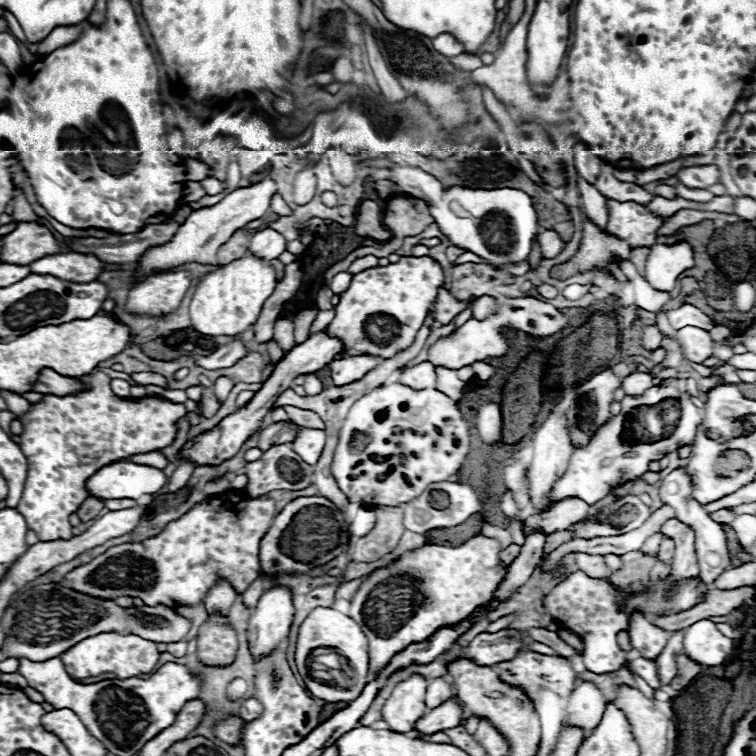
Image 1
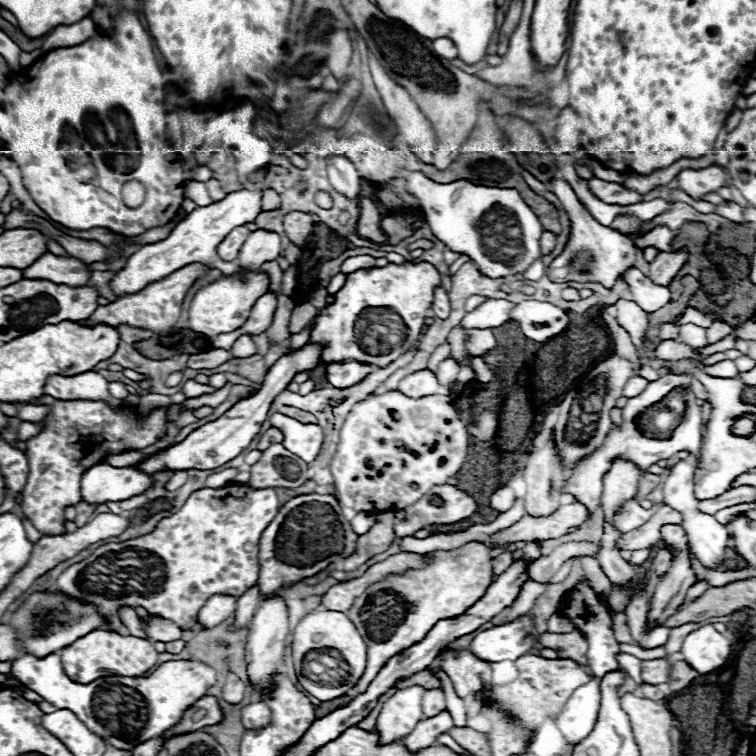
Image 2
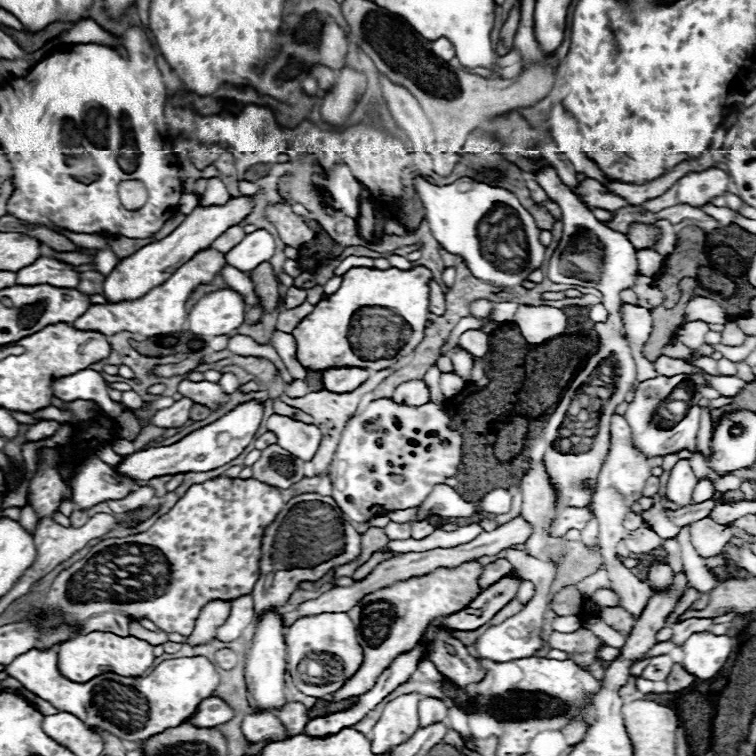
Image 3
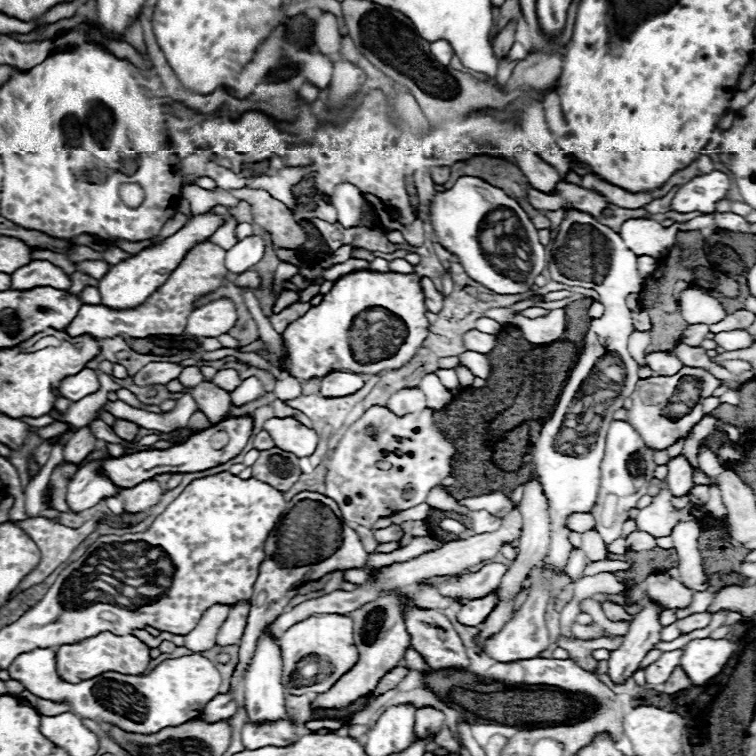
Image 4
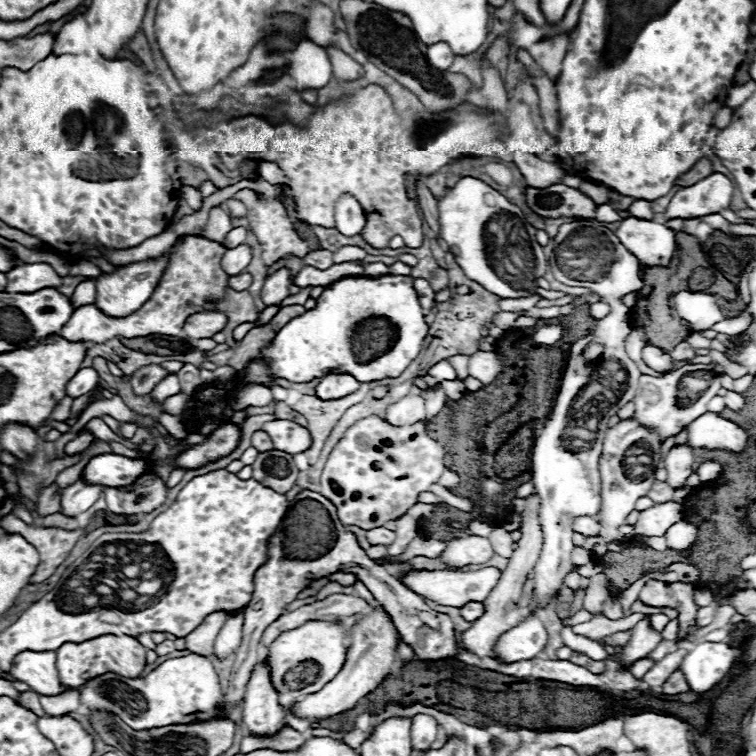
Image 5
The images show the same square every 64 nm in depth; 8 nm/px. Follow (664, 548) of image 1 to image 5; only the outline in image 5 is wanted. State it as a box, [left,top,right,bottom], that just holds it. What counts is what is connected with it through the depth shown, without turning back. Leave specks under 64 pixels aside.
[640,580,696,632]

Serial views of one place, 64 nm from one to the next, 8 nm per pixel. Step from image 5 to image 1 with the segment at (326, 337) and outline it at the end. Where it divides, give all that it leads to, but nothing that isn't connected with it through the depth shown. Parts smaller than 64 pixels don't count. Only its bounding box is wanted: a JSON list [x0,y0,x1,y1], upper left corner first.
[328,256,444,358]

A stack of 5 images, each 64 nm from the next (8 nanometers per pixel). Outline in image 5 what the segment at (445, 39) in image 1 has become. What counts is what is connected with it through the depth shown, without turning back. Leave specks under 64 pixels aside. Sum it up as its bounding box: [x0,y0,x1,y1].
[426,42,454,70]

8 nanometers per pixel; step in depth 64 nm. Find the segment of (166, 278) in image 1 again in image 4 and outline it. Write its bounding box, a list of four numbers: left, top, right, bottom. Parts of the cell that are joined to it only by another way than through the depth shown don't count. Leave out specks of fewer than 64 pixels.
[66,242,230,340]

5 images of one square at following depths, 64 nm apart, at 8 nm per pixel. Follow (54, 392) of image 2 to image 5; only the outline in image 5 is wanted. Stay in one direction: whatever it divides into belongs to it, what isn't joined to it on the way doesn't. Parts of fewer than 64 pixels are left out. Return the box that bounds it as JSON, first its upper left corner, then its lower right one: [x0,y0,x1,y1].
[66,368,100,398]

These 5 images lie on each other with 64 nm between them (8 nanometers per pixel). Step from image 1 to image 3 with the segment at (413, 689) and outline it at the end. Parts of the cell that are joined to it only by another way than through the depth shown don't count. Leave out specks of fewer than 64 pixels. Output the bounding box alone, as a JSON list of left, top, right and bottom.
[372,694,420,752]

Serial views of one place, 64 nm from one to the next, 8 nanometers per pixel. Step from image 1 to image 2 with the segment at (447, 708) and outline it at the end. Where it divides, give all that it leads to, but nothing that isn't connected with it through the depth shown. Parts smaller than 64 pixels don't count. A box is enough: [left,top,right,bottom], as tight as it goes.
[404,710,454,748]

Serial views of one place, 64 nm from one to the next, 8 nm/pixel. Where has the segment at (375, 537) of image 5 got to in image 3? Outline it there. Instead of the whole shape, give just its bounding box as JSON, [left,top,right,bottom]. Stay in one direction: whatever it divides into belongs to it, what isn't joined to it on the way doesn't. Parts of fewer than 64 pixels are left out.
[386,522,412,540]

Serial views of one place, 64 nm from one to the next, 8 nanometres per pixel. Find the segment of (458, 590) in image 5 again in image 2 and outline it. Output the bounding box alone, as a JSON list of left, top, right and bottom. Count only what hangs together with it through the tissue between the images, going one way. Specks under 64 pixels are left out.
[494,544,516,576]

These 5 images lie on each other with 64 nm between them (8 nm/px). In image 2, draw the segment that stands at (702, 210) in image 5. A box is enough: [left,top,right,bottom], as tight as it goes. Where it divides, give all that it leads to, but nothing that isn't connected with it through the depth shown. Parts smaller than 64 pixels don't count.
[676,166,728,200]

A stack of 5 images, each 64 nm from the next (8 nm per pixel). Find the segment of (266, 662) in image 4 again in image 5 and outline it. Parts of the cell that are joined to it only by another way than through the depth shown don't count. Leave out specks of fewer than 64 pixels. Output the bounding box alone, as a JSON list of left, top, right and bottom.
[242,656,284,736]

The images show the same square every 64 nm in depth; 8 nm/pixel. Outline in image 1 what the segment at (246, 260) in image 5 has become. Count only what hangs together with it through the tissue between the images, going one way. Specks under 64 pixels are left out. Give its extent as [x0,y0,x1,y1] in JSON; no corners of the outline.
[248,228,286,260]

